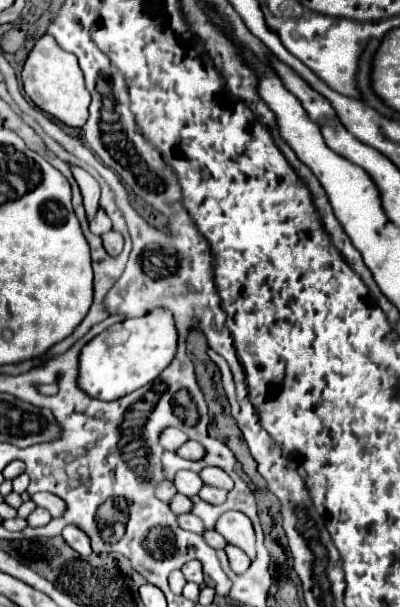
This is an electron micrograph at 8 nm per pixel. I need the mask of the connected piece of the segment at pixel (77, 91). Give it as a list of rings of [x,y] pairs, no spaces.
[[[45,34],[41,36],[33,50],[29,52],[25,64],[23,64],[23,72],[21,72],[21,82],[23,82],[23,90],[25,94],[35,102],[35,106],[39,106],[43,112],[51,114],[53,118],[61,120],[67,126],[83,126],[87,122],[87,108],[91,102],[91,96],[85,90],[83,84],[83,74],[79,70],[77,58],[65,50],[61,50],[55,42],[53,36]]]

